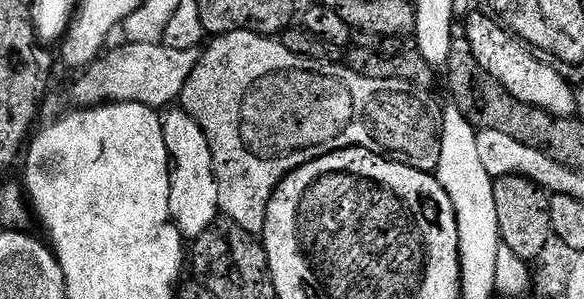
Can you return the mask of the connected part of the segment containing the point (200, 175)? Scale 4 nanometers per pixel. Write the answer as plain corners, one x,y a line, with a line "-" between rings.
171,107
162,114
165,147
172,164
169,211
171,220
184,238
200,237
220,216
217,199
217,179
213,167
213,155
205,131
182,107

